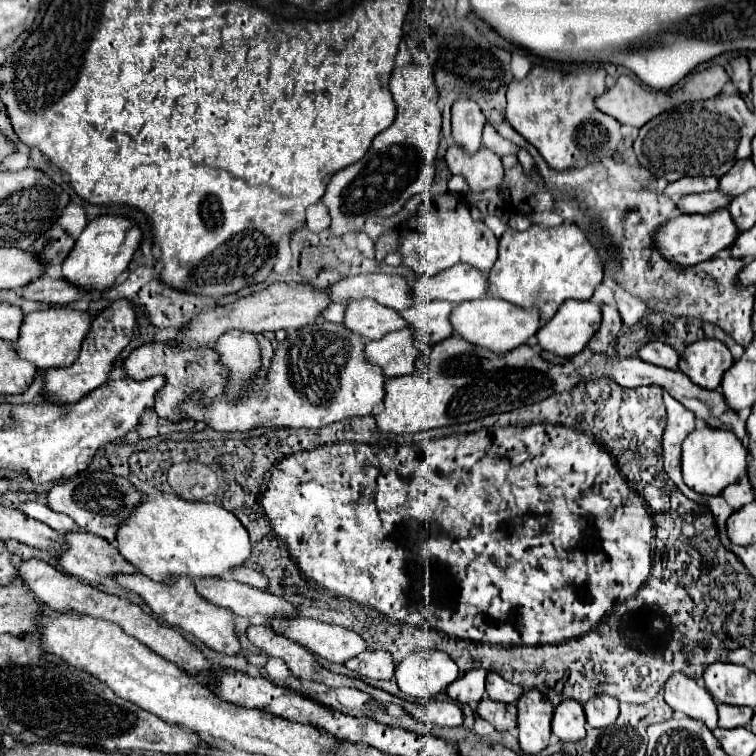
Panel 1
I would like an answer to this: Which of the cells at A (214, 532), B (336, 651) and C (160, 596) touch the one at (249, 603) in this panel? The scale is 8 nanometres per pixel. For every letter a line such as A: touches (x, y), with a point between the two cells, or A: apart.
A: touches (210, 576)
B: touches (282, 615)
C: touches (210, 601)

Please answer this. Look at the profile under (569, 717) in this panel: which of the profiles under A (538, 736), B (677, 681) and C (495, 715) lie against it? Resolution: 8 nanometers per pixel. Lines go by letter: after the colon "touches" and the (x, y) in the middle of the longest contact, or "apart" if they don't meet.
A: touches (551, 719)
B: apart
C: apart

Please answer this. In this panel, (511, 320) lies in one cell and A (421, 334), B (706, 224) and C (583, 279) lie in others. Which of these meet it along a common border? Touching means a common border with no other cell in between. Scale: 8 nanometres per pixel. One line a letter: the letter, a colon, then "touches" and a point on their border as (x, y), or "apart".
A: touches (451, 321)
B: apart
C: touches (519, 305)

